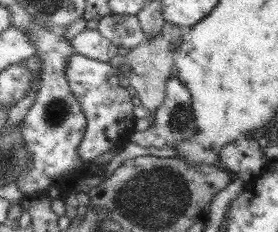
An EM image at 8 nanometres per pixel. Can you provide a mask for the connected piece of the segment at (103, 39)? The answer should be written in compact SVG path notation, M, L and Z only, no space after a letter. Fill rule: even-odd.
M86 28L70 41L78 53L90 58L109 62L118 55L118 45L106 37L99 29Z

